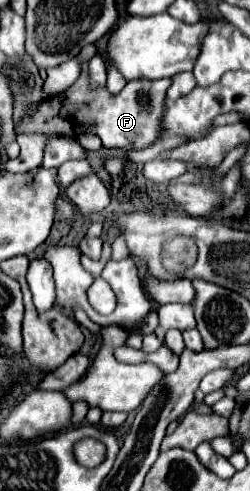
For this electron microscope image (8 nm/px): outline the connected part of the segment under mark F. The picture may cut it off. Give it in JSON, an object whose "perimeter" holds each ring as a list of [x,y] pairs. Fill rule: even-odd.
{"perimeter":[[[87,63],[83,65],[83,73],[67,91],[61,95],[43,101],[35,115],[25,121],[21,131],[41,131],[41,133],[55,133],[65,137],[77,137],[81,133],[95,133],[101,137],[103,147],[107,149],[141,149],[151,145],[161,129],[161,111],[165,103],[165,93],[171,85],[171,79],[157,79],[157,81],[127,81],[123,91],[113,97],[107,89],[91,91],[87,79]],[[51,125],[59,125],[61,129],[51,131]]]}

